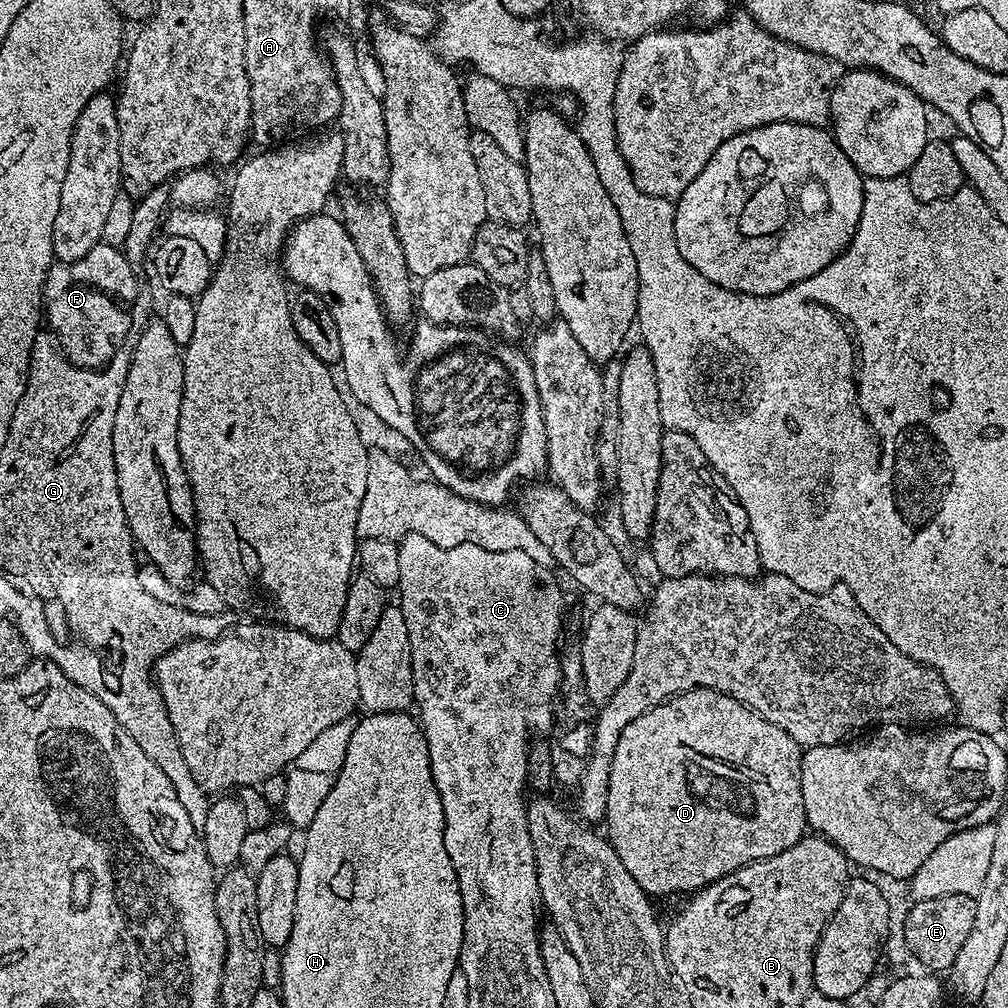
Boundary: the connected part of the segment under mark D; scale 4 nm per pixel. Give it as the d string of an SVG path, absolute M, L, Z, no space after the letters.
M695 688L683 692L680 696L673 696L671 700L654 706L649 712L643 712L634 722L622 730L618 738L618 746L614 746L614 758L610 766L608 779L608 815L606 825L606 839L612 849L618 854L622 866L630 870L630 878L642 886L649 897L672 896L675 892L695 893L708 884L737 872L739 868L753 864L755 860L770 858L774 854L782 854L790 846L798 843L806 835L806 821L804 807L802 806L802 774L800 773L800 758L802 749L786 730L774 726L766 718L762 718L753 708L746 707L740 700L715 692L709 688Z

